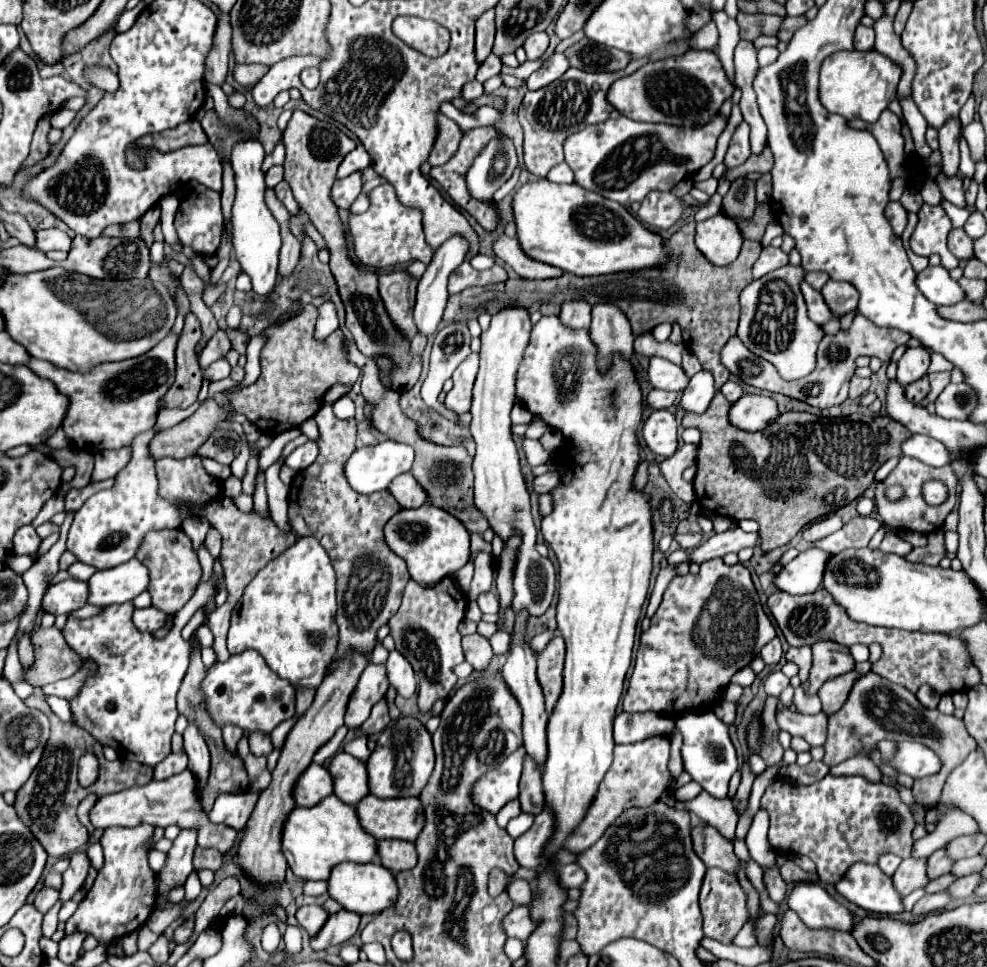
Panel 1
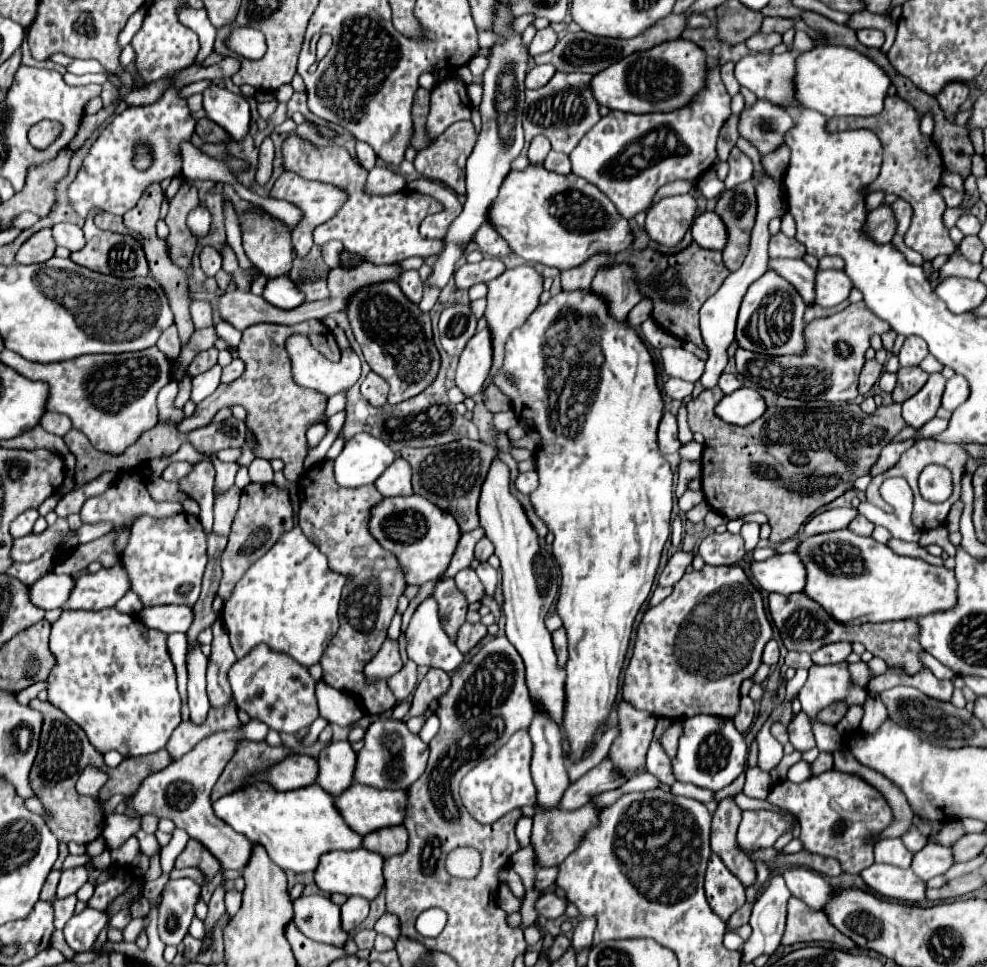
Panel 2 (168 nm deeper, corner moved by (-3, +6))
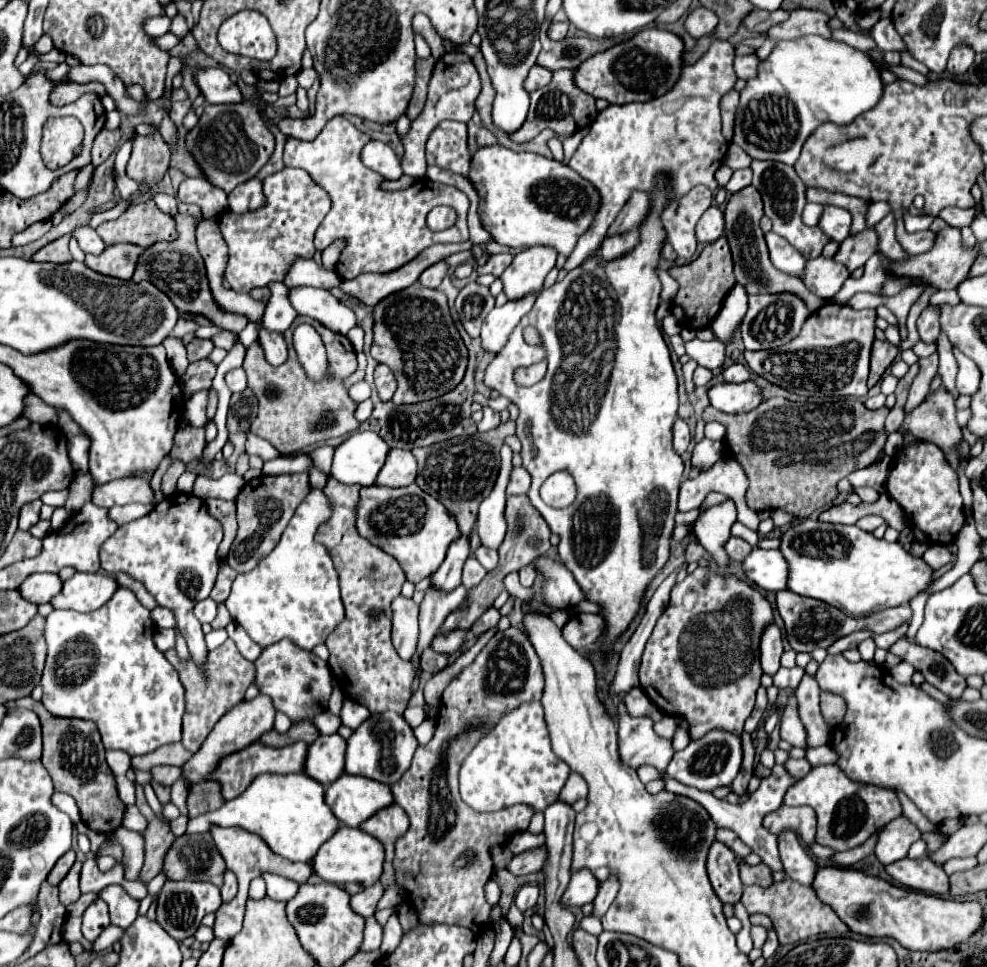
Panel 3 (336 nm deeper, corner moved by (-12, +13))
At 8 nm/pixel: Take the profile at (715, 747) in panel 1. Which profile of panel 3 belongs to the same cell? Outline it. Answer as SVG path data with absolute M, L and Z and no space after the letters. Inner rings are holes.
M713 729L713 731L707 731L701 739L689 741L689 745L683 751L677 751L671 763L667 765L665 773L683 785L697 787L701 791L713 791L715 787L733 783L733 779L741 769L741 761L743 761L741 737L731 731Z

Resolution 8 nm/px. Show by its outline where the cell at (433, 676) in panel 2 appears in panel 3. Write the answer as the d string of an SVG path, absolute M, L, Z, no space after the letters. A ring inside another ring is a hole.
M415 706L415 707L407 707L403 714L404 719L409 723L410 727L414 729L419 726L425 719L426 714L423 710L423 707Z

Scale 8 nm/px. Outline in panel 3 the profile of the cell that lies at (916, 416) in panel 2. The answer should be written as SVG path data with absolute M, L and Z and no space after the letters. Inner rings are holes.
M939 387L937 391L931 391L931 393L925 397L925 401L923 401L919 407L915 407L915 409L911 411L911 415L907 415L907 419L903 421L903 429L899 429L899 431L901 431L901 433L909 431L909 433L915 435L915 437L921 437L921 439L925 439L925 441L937 443L937 445L945 451L945 457L951 461L951 465L957 467L957 455L955 455L955 451L953 451L953 445L963 439L963 429L961 429L961 427L957 425L957 421L955 421L955 403L953 403L953 401L955 401L953 395L951 395L945 387Z

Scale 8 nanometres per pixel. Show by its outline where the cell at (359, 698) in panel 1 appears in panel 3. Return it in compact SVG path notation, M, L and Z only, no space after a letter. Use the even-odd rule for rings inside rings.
M397 597L393 601L393 647L397 649L401 659L411 659L417 647L417 613L419 607L405 597Z

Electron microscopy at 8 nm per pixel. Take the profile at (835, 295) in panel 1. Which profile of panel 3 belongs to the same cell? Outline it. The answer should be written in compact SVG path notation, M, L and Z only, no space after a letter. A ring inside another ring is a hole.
M817 257L817 259L807 261L803 283L817 297L829 301L843 287L843 283L847 279L849 279L849 271L845 269L845 265L841 265L833 259Z

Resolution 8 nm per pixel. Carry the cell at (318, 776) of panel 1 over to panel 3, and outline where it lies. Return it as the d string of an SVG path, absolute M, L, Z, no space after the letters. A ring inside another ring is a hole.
M259 741L249 745L247 749L233 753L225 759L221 759L217 773L211 775L211 779L217 779L223 787L223 797L225 799L233 799L237 795L241 795L255 777L263 775L263 773L273 773L273 775L289 775L289 773L303 773L305 771L305 761L307 761L307 743L295 743L289 747L281 747L281 749L273 749L273 747L261 747Z

